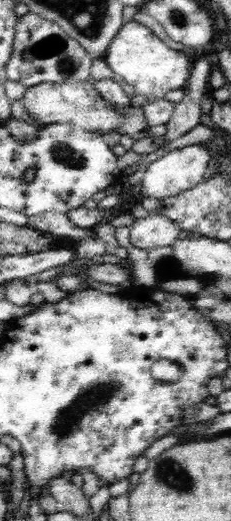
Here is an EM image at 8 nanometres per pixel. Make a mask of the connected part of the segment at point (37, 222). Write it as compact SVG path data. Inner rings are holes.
M45 212L39 216L29 216L28 226L39 230L41 233L49 233L61 235L62 237L70 238L76 242L89 239L94 235L97 236L97 231L90 229L81 229L76 227L70 220L67 213Z

